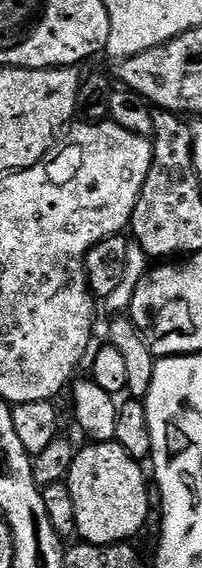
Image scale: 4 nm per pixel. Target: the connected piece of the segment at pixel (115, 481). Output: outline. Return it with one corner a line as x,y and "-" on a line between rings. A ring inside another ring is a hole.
91,442
88,448
80,447
75,461
65,477
65,483
73,494
73,506
77,506
77,533
89,544
121,544
130,541
147,524
151,512
151,496
147,493
149,476
143,473
144,465
133,459
120,444

